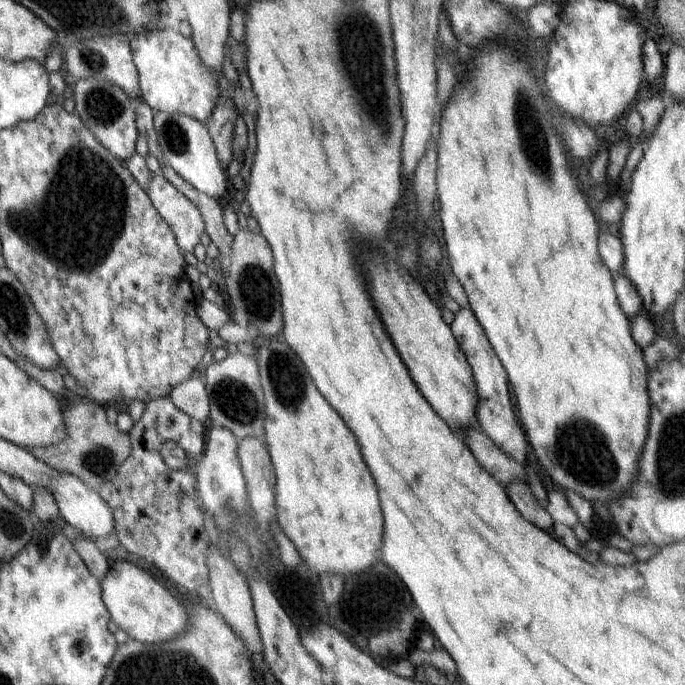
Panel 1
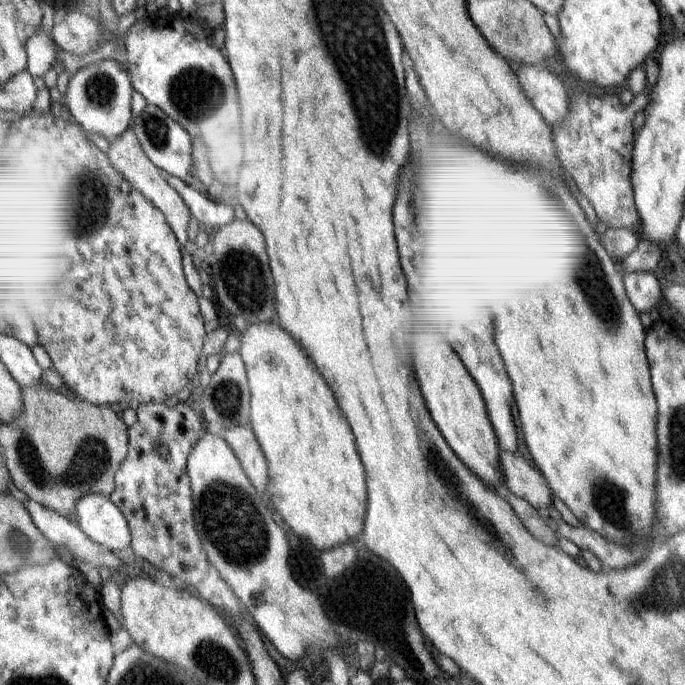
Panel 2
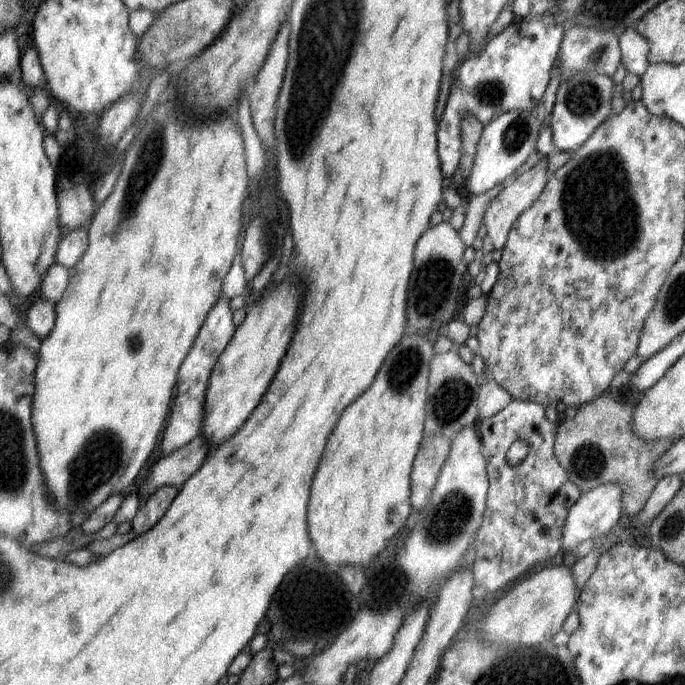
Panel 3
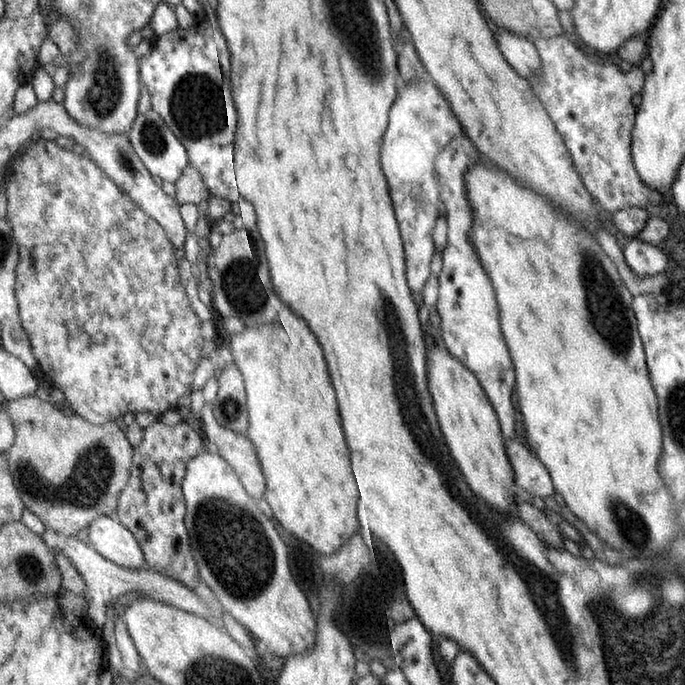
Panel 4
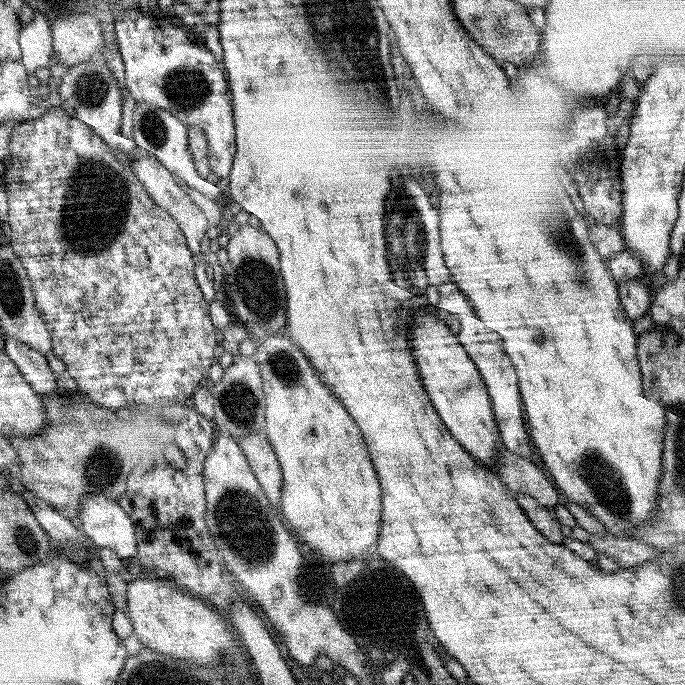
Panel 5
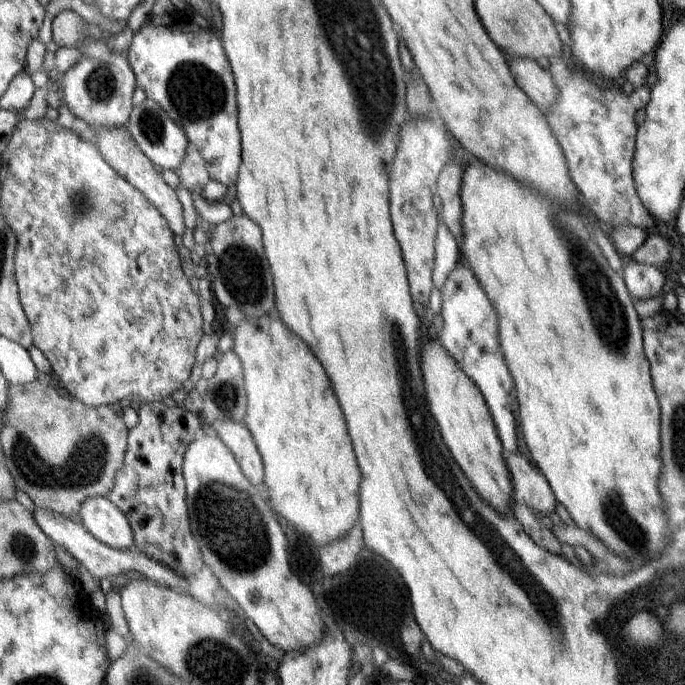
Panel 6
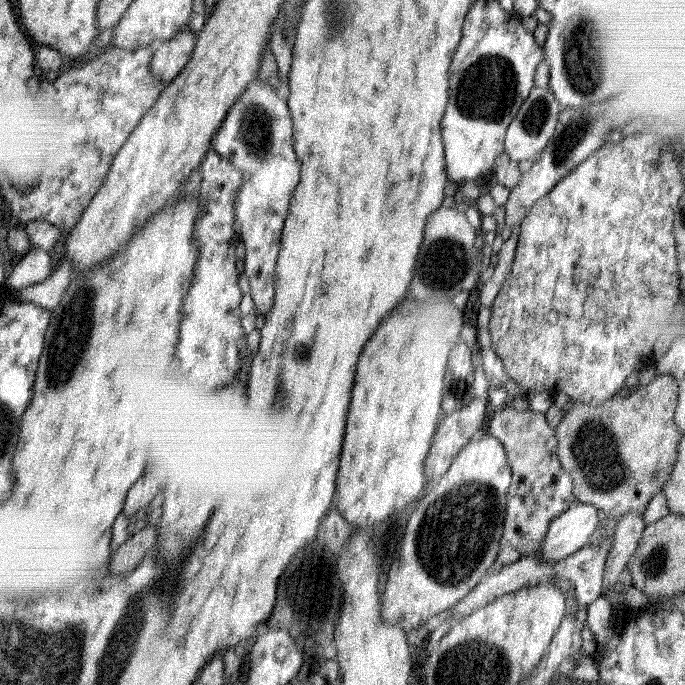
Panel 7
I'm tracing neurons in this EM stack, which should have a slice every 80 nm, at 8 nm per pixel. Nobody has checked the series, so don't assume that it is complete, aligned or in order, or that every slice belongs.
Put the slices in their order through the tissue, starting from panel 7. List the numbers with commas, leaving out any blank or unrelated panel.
7, 4, 6, 2, 5, 3, 1

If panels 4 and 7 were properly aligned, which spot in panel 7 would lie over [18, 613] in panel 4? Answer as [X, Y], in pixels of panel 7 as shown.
[670, 597]

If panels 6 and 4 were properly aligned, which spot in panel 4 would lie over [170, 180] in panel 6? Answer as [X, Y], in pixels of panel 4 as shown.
[174, 196]

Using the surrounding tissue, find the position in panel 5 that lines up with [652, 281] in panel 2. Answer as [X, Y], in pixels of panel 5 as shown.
[642, 276]

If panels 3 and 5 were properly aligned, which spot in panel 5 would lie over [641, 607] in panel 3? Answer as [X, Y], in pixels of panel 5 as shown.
[53, 612]

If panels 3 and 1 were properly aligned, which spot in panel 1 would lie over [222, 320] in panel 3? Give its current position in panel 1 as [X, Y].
[462, 320]

